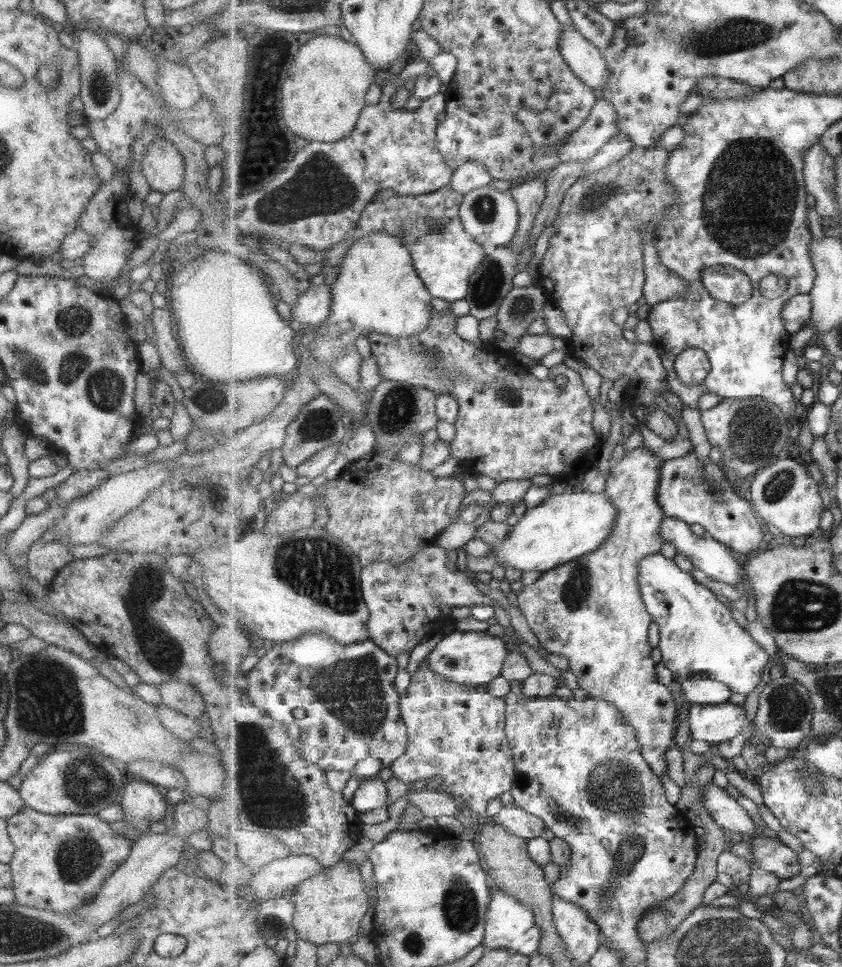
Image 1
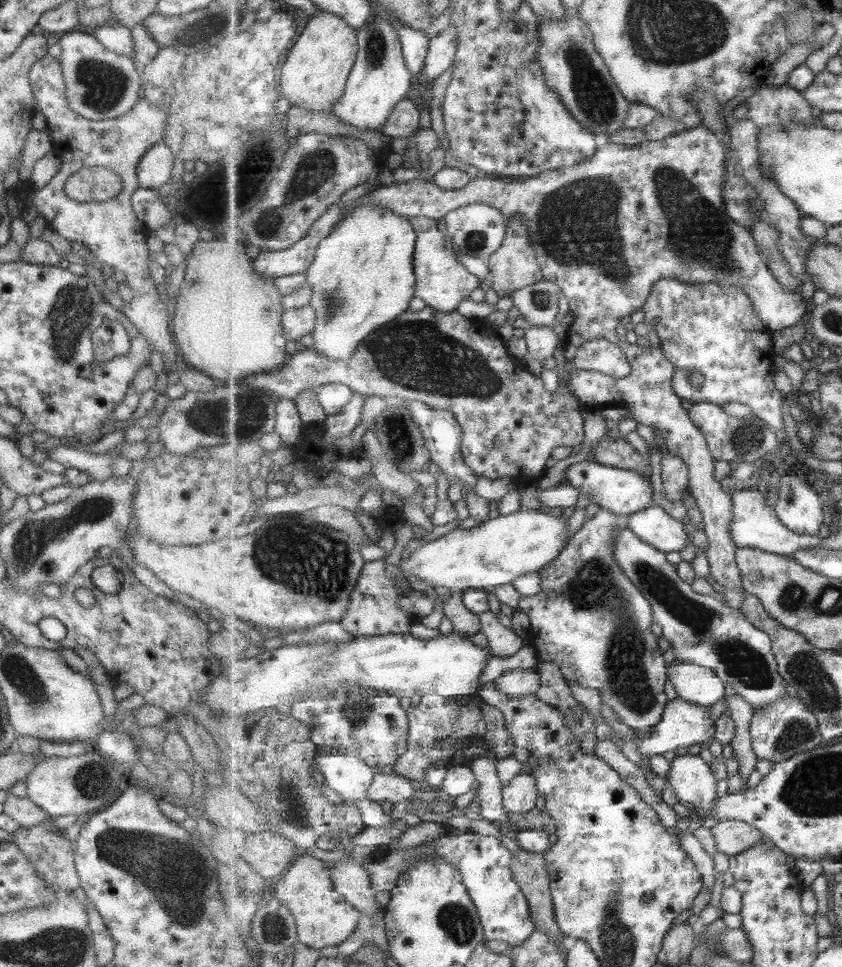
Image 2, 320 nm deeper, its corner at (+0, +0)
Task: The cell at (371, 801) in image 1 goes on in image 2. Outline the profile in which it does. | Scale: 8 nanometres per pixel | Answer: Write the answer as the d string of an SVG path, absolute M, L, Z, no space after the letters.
M321 747L314 758L314 768L323 776L328 787L349 801L366 797L376 775L375 769L359 756L352 757L335 749L321 753Z

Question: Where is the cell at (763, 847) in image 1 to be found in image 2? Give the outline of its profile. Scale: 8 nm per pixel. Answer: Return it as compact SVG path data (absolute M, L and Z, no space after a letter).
M719 821L710 829L715 837L718 852L727 856L737 856L767 839L758 828L743 821Z

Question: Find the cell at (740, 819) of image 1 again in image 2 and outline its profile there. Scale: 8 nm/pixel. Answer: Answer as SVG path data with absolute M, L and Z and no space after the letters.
M681 755L673 759L667 773L674 795L693 812L710 814L717 798L717 778L701 756Z

